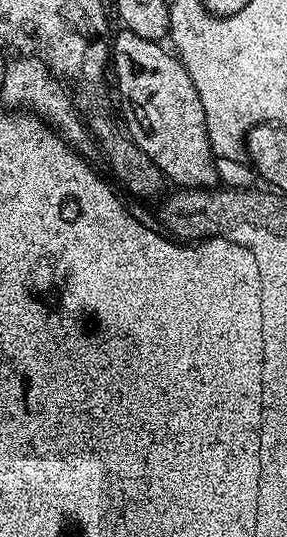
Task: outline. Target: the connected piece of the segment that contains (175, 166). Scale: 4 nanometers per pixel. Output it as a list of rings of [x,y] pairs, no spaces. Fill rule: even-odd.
[[[123,28],[117,31],[110,42],[110,66],[113,71],[116,69],[116,86],[120,89],[120,98],[128,113],[128,137],[138,144],[138,148],[142,148],[142,152],[146,152],[146,156],[150,156],[150,160],[154,160],[166,178],[190,189],[215,187],[220,182],[220,174],[216,171],[218,159],[212,152],[206,132],[206,112],[202,112],[202,100],[198,96],[198,88],[194,88],[194,80],[190,80],[190,72],[186,72],[184,63],[167,45],[142,40],[142,36],[134,36],[134,32]]]

